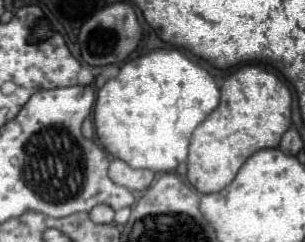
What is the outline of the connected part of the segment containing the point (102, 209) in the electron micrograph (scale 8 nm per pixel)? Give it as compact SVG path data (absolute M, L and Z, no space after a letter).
M98 204L98 208L90 210L90 218L96 224L112 224L114 222L114 210L106 204Z

